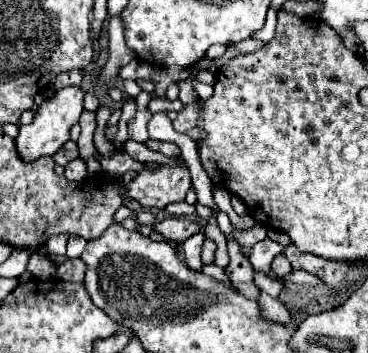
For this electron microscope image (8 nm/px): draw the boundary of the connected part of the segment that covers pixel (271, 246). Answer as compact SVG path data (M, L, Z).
M264 238L262 242L254 244L252 246L252 254L250 254L250 264L260 270L260 272L268 272L272 274L272 268L270 268L270 262L274 260L274 256L282 254L284 252L284 246L270 240L270 238Z

